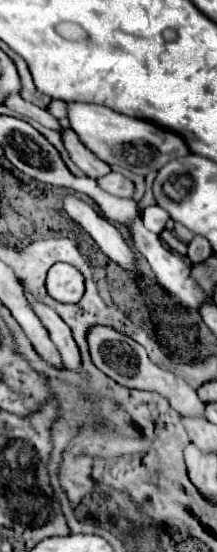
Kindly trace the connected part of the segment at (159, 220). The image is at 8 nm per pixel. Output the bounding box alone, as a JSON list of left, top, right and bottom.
[143,207,169,233]

